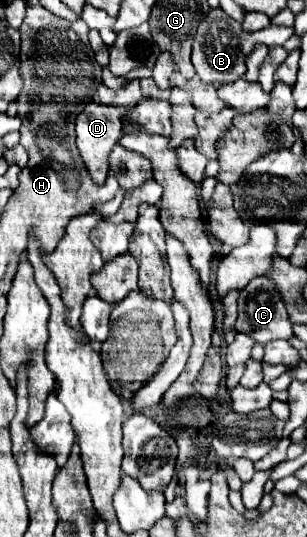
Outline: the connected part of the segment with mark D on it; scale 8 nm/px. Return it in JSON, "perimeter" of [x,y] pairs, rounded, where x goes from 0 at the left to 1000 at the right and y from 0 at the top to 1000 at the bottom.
{"perimeter":[[[283,190],[277,205],[244,220],[251,276],[316,343],[342,339],[355,279],[394,257],[394,209],[394,197]]]}

